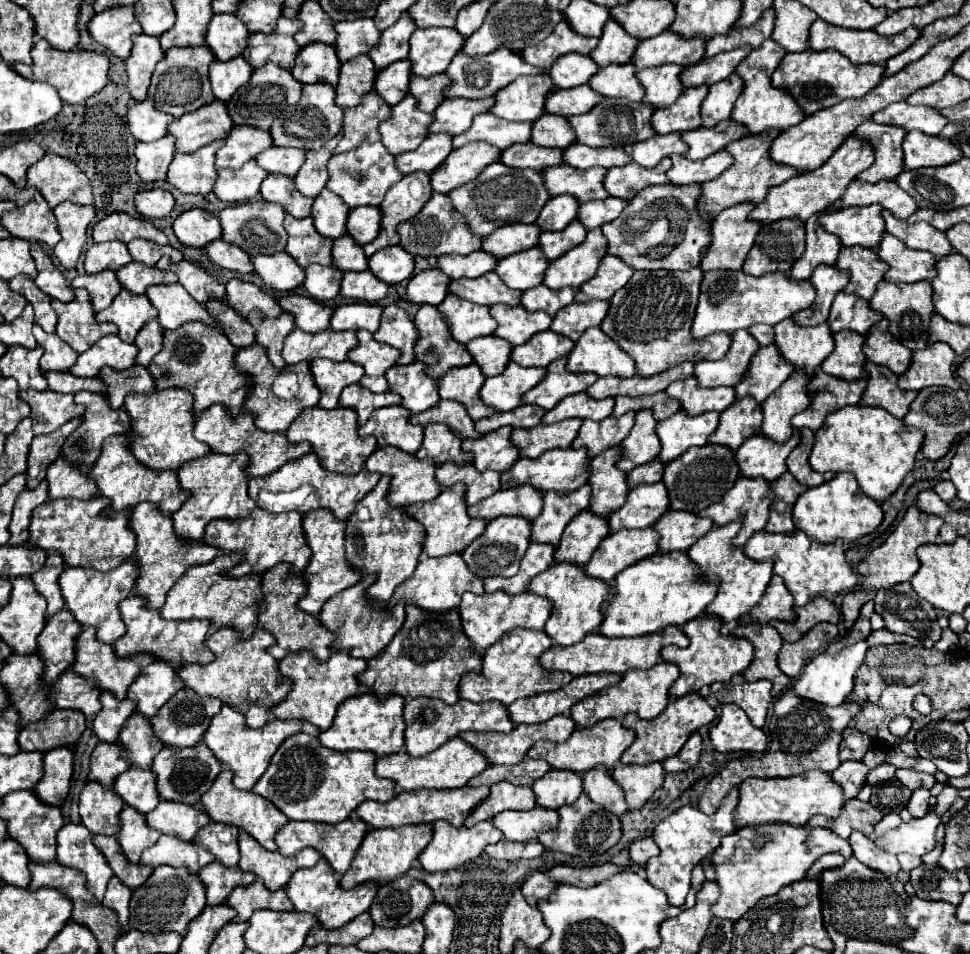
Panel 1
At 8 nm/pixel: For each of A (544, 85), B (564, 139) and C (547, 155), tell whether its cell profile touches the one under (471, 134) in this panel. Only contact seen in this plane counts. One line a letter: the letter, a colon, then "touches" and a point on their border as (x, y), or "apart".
A: touches (506, 118)
B: touches (530, 131)
C: touches (515, 143)

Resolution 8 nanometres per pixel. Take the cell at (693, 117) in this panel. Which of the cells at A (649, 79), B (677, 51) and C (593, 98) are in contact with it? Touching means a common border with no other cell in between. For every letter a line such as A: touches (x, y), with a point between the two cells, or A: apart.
A: touches (669, 104)
B: apart
C: apart

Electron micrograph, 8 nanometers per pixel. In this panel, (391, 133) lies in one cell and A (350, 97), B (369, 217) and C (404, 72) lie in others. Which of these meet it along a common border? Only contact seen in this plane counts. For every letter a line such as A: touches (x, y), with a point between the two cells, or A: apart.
A: apart
B: apart
C: touches (399, 102)

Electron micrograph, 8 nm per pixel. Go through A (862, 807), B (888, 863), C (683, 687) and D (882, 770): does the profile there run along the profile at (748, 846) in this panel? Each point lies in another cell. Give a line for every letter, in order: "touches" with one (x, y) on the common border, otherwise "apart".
A: touches (829, 829)
B: touches (850, 846)
C: apart
D: apart

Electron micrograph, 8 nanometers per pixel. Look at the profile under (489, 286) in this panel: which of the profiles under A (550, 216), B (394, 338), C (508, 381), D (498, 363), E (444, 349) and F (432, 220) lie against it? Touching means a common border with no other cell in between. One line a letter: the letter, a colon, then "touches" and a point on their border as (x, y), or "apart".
A: apart
B: apart
C: apart
D: apart
E: apart
F: apart

